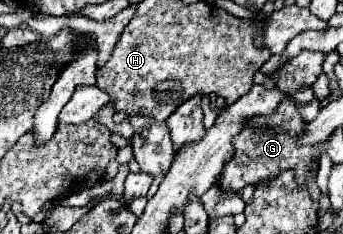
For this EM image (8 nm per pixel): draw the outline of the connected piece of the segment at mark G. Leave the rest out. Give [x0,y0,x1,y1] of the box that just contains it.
[218,98,316,192]

